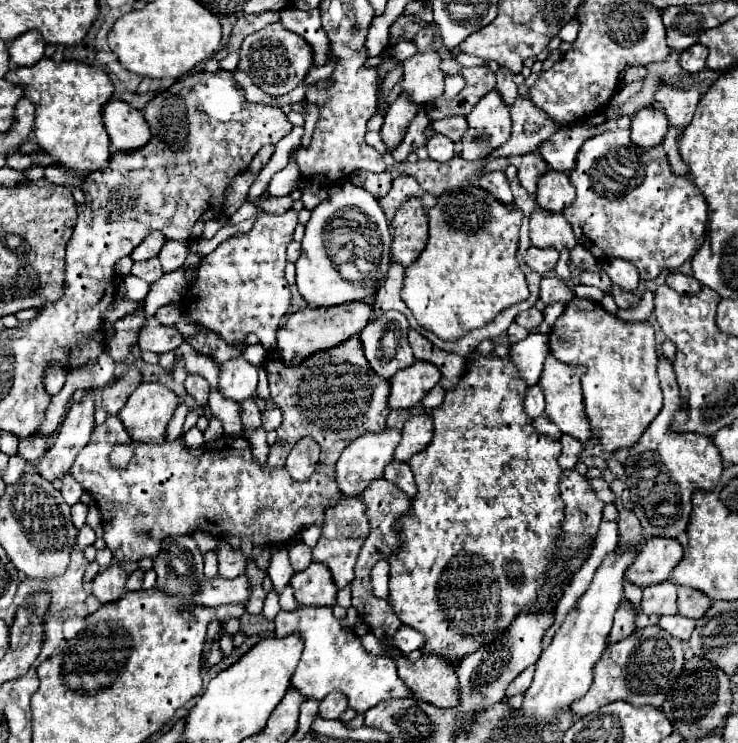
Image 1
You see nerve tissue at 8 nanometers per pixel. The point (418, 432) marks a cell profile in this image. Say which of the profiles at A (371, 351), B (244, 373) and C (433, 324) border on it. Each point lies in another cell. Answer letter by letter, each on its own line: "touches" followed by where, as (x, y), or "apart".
A: apart
B: apart
C: apart

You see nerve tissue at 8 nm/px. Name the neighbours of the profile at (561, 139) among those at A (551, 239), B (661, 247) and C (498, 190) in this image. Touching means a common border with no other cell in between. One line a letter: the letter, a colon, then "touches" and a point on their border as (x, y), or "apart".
A: apart
B: touches (581, 148)
C: apart

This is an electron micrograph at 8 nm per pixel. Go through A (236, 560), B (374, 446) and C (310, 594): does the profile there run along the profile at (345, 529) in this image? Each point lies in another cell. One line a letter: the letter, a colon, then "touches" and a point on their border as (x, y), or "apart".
A: apart
B: touches (351, 497)
C: touches (328, 571)

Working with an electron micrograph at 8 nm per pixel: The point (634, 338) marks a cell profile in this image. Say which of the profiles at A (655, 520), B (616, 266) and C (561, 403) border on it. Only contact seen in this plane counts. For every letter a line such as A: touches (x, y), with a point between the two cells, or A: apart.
A: touches (662, 404)
B: apart
C: touches (580, 385)

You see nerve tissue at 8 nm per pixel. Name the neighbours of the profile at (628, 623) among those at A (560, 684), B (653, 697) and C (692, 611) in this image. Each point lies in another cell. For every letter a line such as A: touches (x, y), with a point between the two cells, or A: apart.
A: touches (613, 621)
B: touches (622, 639)
C: apart

